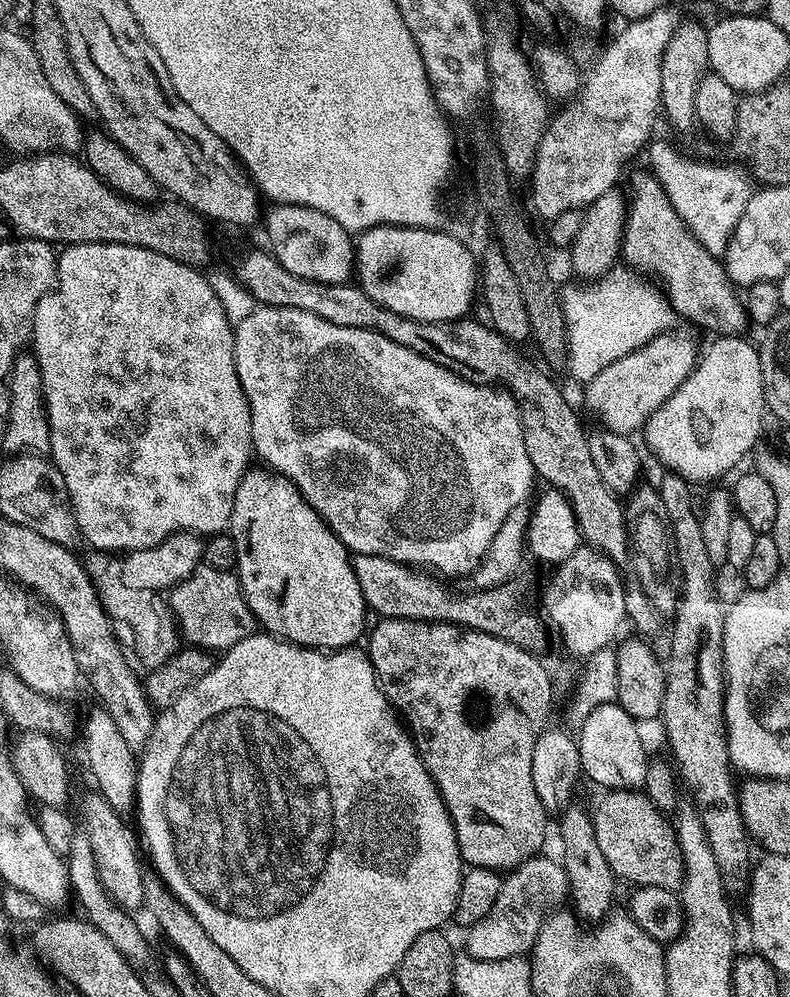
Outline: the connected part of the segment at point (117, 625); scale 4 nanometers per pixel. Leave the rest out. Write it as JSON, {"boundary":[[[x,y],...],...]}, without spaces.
{"boundary":[[[92,550],[89,553],[88,556],[85,555],[84,565],[92,584],[96,586],[96,593],[102,602],[104,612],[113,622],[117,639],[125,647],[134,650],[139,660],[146,666],[145,669],[151,670],[164,665],[180,646],[179,631],[167,603],[162,600],[155,602],[157,599],[152,596],[143,598],[137,589],[126,586],[124,581],[121,581],[123,561],[113,553],[99,550]]]}

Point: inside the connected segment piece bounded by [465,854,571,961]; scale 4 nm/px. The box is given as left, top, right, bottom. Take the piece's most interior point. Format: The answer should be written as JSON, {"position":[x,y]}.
{"position":[530,891]}

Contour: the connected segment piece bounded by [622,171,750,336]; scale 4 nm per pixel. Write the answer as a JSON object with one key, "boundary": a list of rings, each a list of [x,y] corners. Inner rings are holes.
{"boundary":[[[651,171],[636,172],[632,176],[632,196],[630,192],[628,217],[624,223],[622,260],[627,267],[659,281],[664,295],[681,321],[689,320],[720,336],[739,336],[744,332],[744,327],[749,327],[745,301],[736,297],[737,287],[726,274],[723,263],[710,254],[710,250],[706,250],[698,238],[694,238]]]}

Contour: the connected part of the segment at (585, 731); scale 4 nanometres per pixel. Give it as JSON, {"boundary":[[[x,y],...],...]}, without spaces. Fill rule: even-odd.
{"boundary":[[[613,702],[598,706],[579,725],[578,743],[580,746],[580,767],[583,775],[588,776],[596,784],[601,784],[601,789],[615,790],[626,788],[629,790],[643,789],[648,781],[648,765],[650,755],[644,749],[644,740],[640,737],[641,725],[623,709],[620,703]]]}

